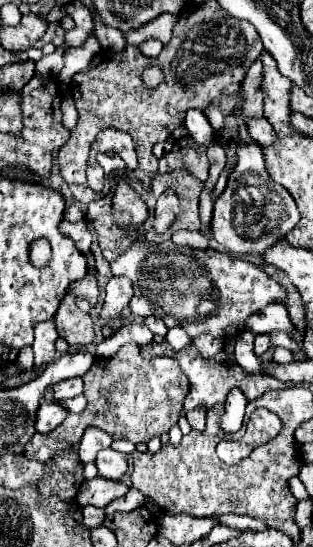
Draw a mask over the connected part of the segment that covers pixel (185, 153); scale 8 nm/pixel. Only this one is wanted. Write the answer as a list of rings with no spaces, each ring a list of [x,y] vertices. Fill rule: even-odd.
[[[191,137],[175,141],[173,149],[159,159],[159,173],[167,173],[167,171],[173,171],[173,169],[181,169],[181,167],[193,169],[195,175],[205,181],[207,175],[209,175],[207,149],[197,147]]]

